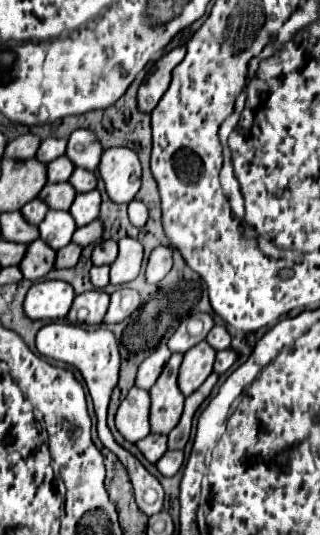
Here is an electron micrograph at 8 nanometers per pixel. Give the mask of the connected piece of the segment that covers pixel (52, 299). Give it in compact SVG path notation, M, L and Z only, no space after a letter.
M43 280L29 288L23 310L31 320L63 320L71 308L75 294L67 282Z

